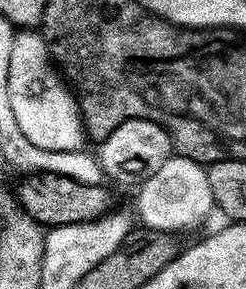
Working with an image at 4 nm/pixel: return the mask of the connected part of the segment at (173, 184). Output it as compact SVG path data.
M172 154L162 162L158 170L145 175L142 181L144 185L136 196L135 211L143 227L181 234L180 232L188 232L191 228L198 227L211 212L214 212L208 169L201 161L191 160L185 154Z

